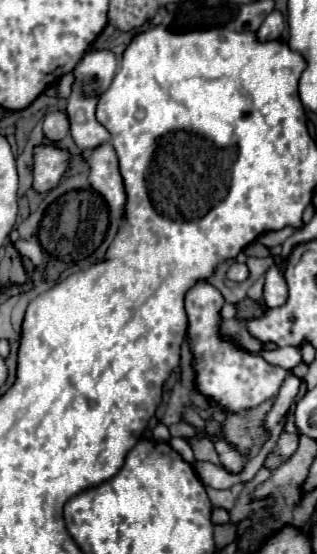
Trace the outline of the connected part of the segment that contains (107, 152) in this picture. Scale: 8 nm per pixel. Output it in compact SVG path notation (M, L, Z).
M101 144L99 148L91 150L85 154L91 172L89 172L89 182L91 186L107 200L111 214L121 222L125 216L125 202L127 194L123 188L123 178L119 172L119 160L115 156L113 146Z

